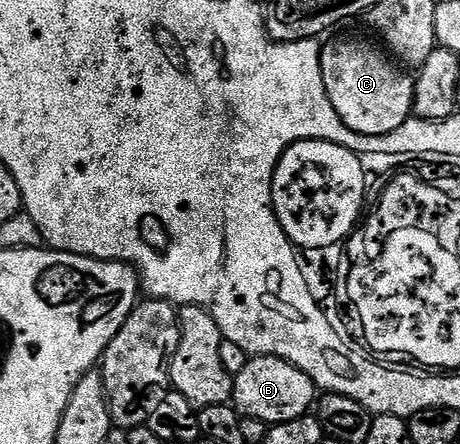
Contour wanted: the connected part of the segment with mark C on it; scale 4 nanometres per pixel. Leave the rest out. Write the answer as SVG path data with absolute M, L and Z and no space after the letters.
M333 40L327 43L321 49L321 69L323 70L323 86L327 90L327 98L331 98L331 106L335 106L335 114L339 114L339 118L346 122L357 122L353 120L373 120L372 135L386 136L395 130L399 130L399 126L403 126L403 122L407 122L413 116L413 99L415 98L415 90L413 89L415 80L412 75L404 67L398 66L376 43L368 44L365 40Z

